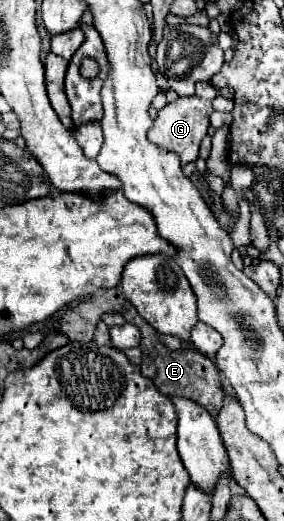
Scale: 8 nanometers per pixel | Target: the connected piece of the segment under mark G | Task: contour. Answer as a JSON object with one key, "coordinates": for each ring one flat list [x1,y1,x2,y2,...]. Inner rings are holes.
{"coordinates":[[207,81,197,83,197,91,195,91,193,97,177,99,175,103,169,103,163,109,159,109,159,115,153,121,151,133,147,137,151,139,151,143,157,143,159,147,165,147,169,151,175,151,181,157,183,165,191,163,191,161,197,161,201,139,207,135,207,129,211,125,209,123,209,115,213,113,211,101,215,97,217,97,217,89,211,83,207,83]]}

